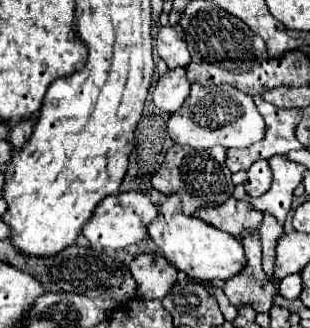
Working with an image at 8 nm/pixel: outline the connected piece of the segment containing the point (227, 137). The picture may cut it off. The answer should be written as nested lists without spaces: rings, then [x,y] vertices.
[[[192,84],[190,96],[184,106],[168,120],[168,134],[176,144],[192,146],[198,150],[224,146],[224,148],[248,148],[264,140],[266,124],[256,110],[252,96],[240,92],[236,86],[200,86]]]

